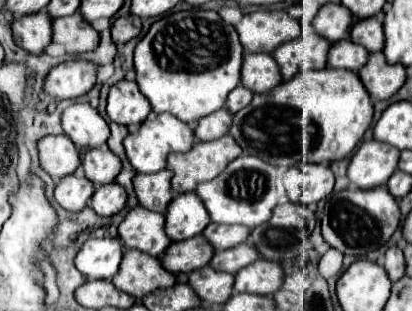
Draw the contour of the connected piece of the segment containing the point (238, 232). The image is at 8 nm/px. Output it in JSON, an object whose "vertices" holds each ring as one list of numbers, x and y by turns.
{"vertices":[[210,223,204,233,202,233,208,243,212,243,212,247,216,251,222,251,222,249,230,249,230,247,236,247,240,243,244,243,250,235,250,229,248,227,242,227,242,225,216,225,216,223]]}

